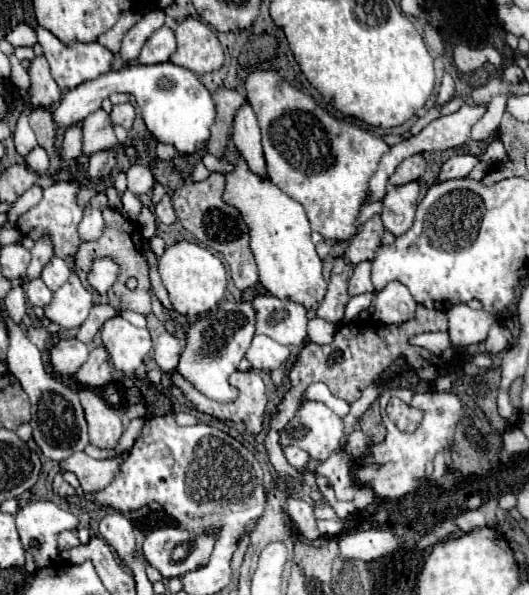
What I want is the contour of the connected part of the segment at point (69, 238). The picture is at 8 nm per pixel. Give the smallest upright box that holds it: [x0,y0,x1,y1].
[16,182,82,258]

